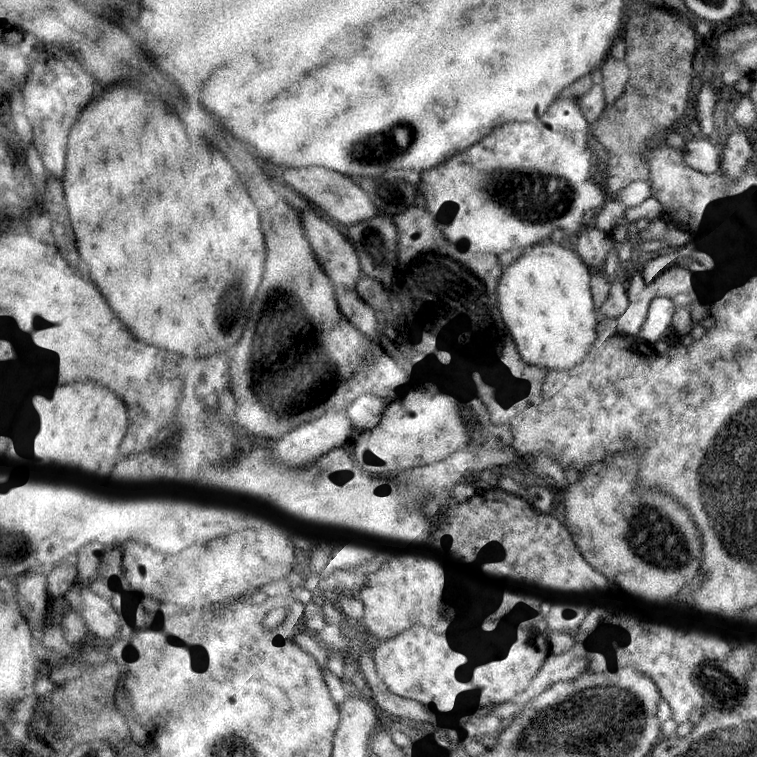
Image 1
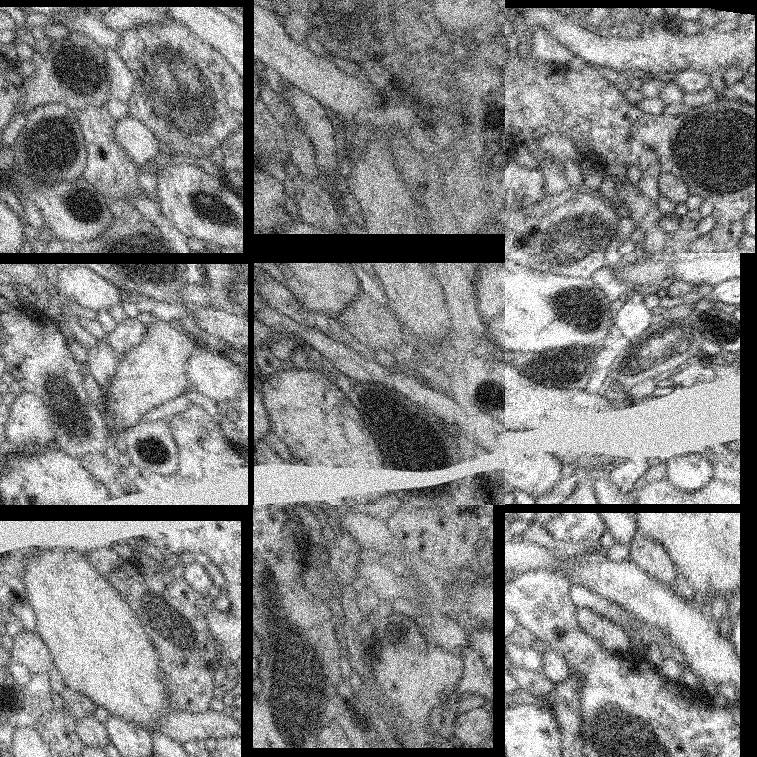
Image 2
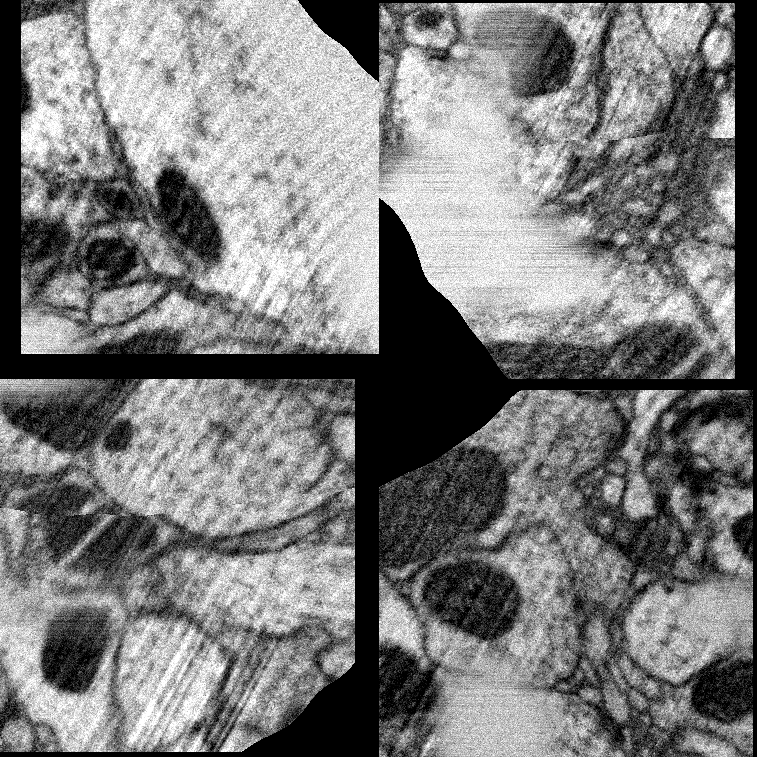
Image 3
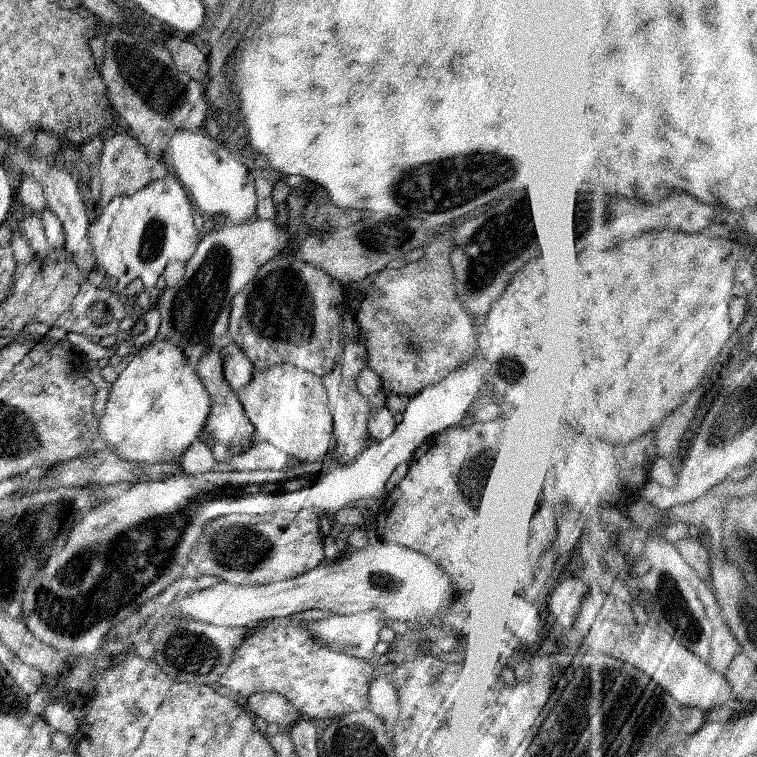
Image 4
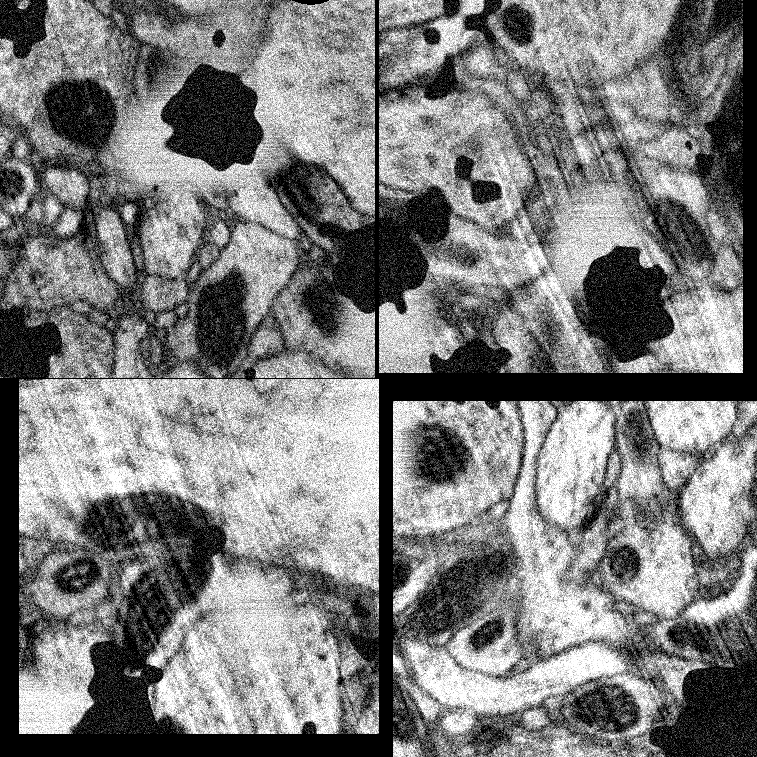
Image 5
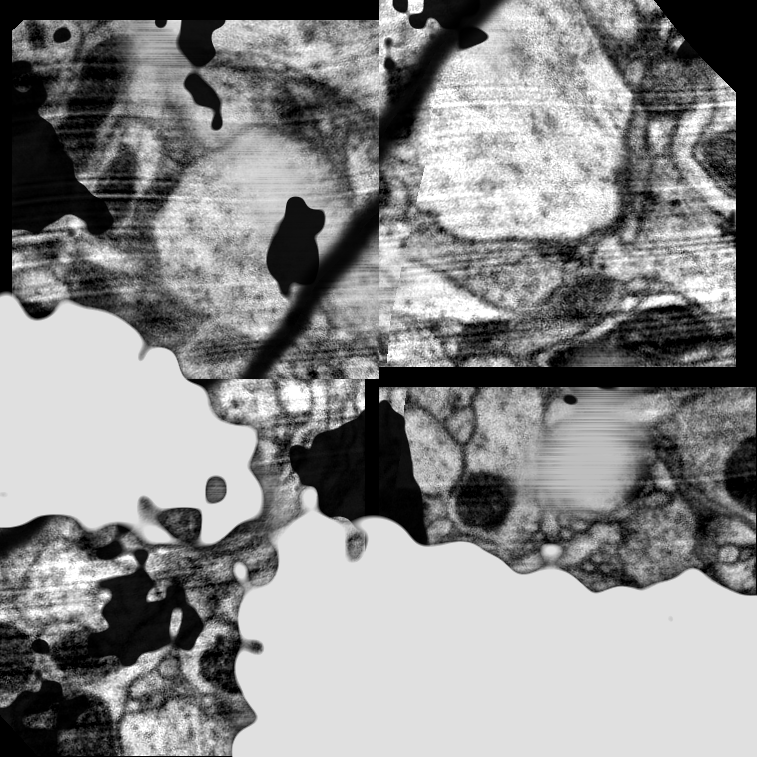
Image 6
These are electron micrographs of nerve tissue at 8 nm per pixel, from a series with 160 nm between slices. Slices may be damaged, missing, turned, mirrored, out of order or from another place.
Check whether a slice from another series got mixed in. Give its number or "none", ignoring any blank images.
2

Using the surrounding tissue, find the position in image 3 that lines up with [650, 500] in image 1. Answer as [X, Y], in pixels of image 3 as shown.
[501, 594]

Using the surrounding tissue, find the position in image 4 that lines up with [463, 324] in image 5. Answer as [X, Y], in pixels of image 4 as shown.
[499, 690]

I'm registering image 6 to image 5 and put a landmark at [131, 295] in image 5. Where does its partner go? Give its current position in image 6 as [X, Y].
[594, 533]

